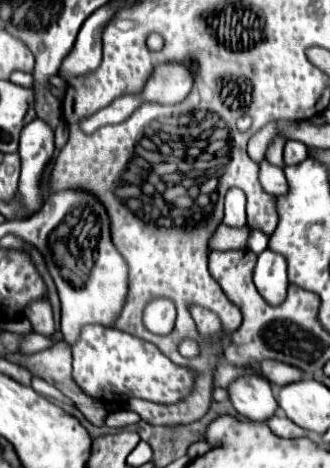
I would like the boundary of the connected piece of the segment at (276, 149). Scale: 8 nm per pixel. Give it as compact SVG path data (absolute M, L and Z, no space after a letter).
M274 137L274 141L268 145L266 149L266 159L272 163L272 165L278 165L278 167L284 167L282 165L282 151L284 151L284 143L286 143L286 137Z

